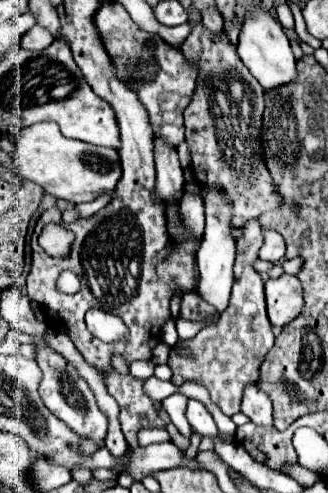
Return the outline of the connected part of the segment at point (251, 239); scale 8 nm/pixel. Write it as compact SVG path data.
M250 220L246 226L244 236L236 242L236 262L234 262L234 286L232 286L232 298L230 298L230 306L220 314L216 324L208 324L204 326L192 340L188 342L178 342L172 348L168 366L172 368L174 376L172 382L174 384L184 384L186 380L196 380L202 386L206 386L206 390L210 392L210 398L214 404L220 406L220 410L226 416L234 416L236 412L240 412L240 400L242 400L242 392L248 384L258 380L258 368L266 356L266 352L274 346L274 334L272 334L272 326L270 320L266 316L266 302L264 302L264 280L260 278L260 274L254 270L254 262L258 260L258 250L264 244L264 236L260 232L260 224L258 220Z

